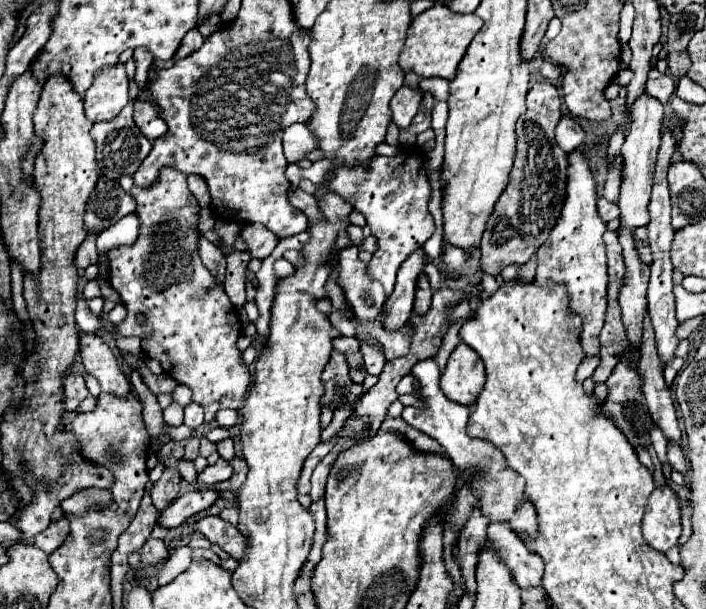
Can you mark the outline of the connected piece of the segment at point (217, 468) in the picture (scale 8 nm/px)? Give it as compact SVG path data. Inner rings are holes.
M218 459L216 465L208 465L202 473L198 473L198 481L202 483L218 483L218 481L226 481L232 475L232 467L226 459Z

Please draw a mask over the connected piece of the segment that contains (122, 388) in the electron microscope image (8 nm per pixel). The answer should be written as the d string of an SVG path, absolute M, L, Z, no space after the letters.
M78 329L78 333L82 337L80 357L84 363L84 369L98 379L98 383L102 385L102 391L112 393L116 397L128 395L130 381L120 371L116 357L108 349L108 345L102 341L102 337L100 335L84 335L80 329Z

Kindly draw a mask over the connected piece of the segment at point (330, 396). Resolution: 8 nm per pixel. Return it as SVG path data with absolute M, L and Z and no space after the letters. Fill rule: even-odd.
M332 351L328 365L322 371L322 383L324 383L324 395L320 399L322 407L332 407L332 411L342 409L346 405L354 407L360 403L364 395L364 385L354 383L352 377L348 375L350 367L348 361L342 353Z

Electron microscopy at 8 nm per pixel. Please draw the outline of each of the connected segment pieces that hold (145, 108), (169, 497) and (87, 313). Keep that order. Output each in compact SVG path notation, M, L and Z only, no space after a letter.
M134 101L134 123L152 141L166 133L166 121L160 117L160 109L148 101Z
M166 469L160 477L160 481L154 483L154 489L150 493L152 503L158 511L164 511L178 495L178 483L180 483L180 473L176 469Z
M80 297L80 299L78 299L78 305L76 305L76 323L78 323L78 327L80 327L84 333L98 333L100 327L102 327L100 315L94 315L94 313L88 309L84 297Z

